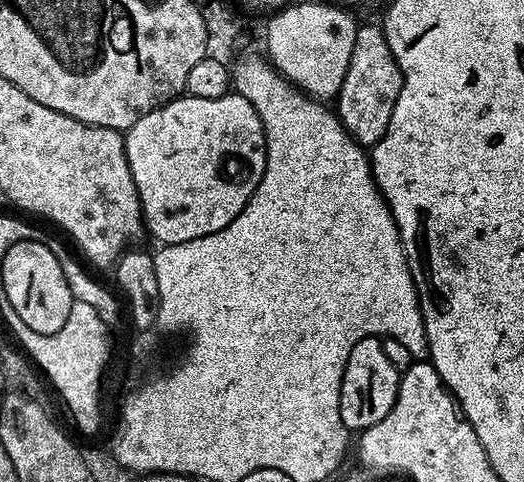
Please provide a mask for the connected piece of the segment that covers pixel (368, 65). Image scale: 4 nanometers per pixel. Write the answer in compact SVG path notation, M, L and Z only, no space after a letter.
M376 23L360 25L355 32L353 52L341 90L335 99L335 112L347 132L364 148L374 147L384 137L403 86L401 68L389 49L382 27Z

